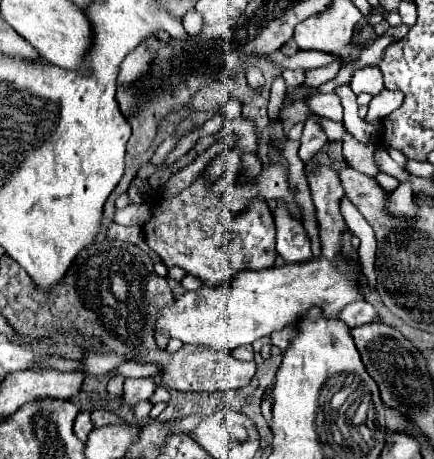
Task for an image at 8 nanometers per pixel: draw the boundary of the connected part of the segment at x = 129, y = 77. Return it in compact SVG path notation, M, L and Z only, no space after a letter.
M146 43L138 45L120 65L120 75L118 75L118 85L128 85L138 81L150 67L152 61L152 53L146 47Z

